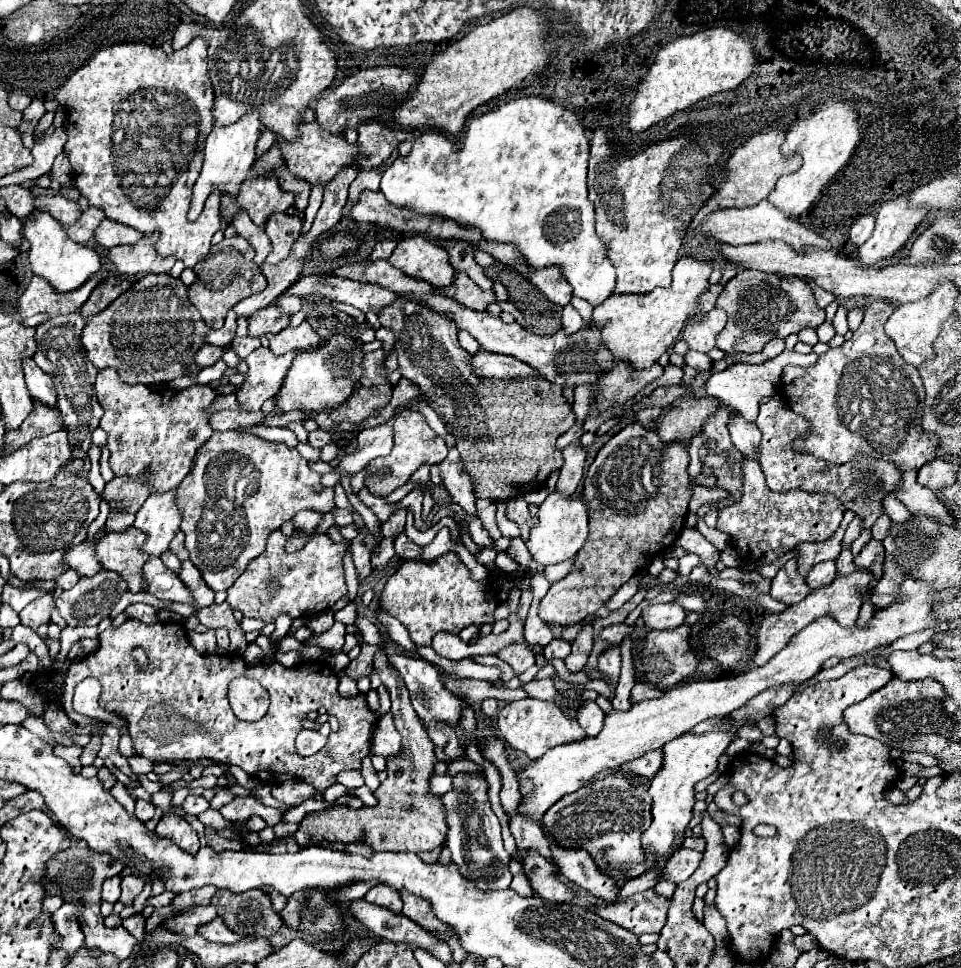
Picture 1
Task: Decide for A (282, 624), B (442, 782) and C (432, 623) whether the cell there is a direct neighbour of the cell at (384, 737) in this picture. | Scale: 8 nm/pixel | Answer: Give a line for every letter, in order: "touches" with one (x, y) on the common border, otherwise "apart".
A: apart
B: apart
C: apart

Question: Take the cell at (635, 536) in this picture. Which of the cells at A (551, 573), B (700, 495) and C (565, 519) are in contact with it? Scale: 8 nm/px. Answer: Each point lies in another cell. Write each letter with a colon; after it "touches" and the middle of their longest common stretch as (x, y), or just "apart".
A: touches (567, 572)
B: touches (689, 498)
C: touches (587, 523)

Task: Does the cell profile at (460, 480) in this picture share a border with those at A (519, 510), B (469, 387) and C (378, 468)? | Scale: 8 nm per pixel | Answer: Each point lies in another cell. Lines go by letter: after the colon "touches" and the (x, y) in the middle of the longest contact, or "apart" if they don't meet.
A: apart
B: touches (466, 471)
C: touches (444, 457)

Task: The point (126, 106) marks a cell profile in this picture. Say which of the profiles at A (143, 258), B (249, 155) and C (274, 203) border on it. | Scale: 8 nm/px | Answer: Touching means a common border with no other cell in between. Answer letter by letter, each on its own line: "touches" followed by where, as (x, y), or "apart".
A: touches (159, 254)
B: touches (195, 182)
C: touches (219, 203)

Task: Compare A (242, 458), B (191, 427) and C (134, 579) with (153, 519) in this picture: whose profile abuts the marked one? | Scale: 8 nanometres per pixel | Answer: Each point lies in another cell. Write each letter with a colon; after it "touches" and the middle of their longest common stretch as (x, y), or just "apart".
A: touches (177, 508)
B: touches (163, 492)
C: touches (143, 540)

